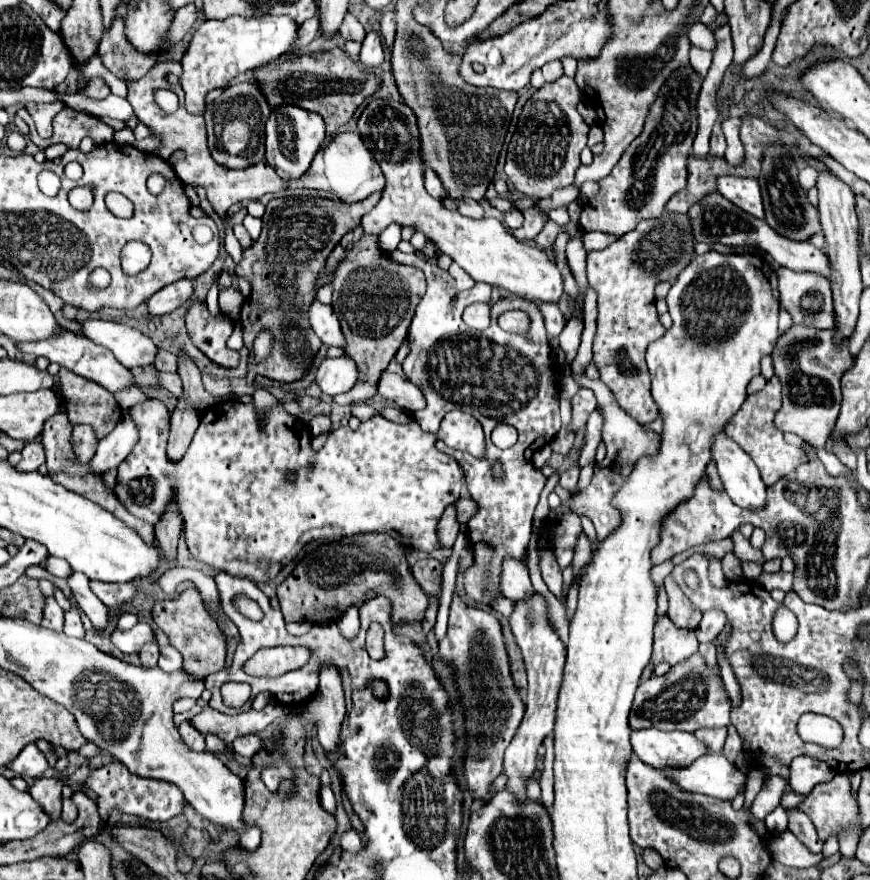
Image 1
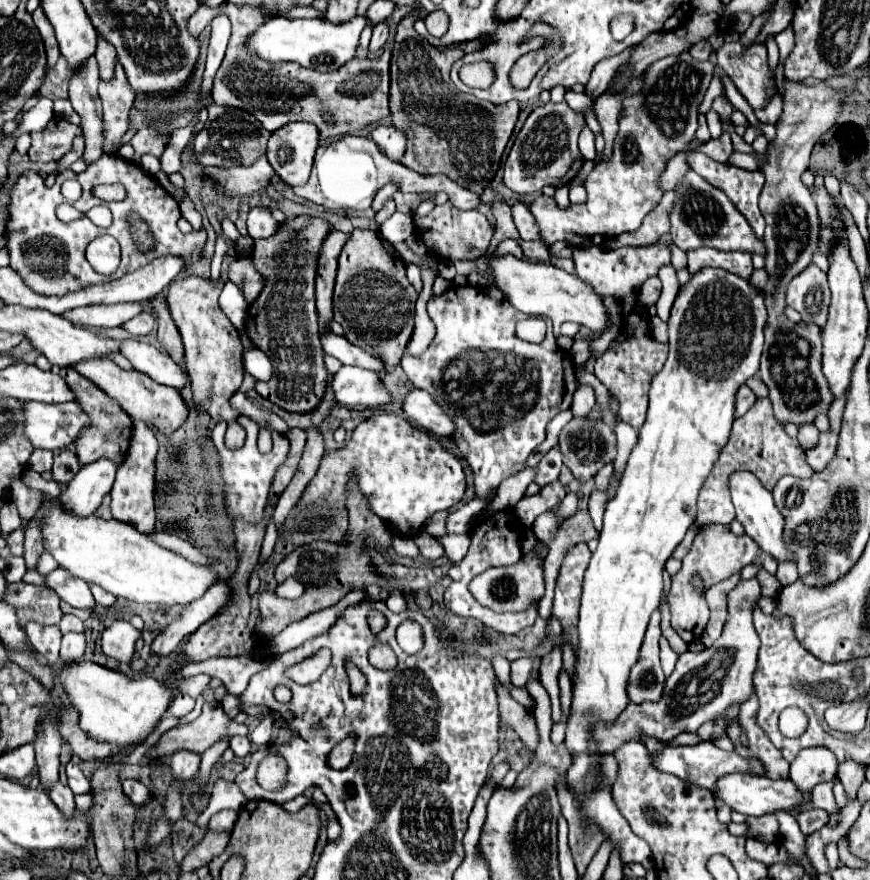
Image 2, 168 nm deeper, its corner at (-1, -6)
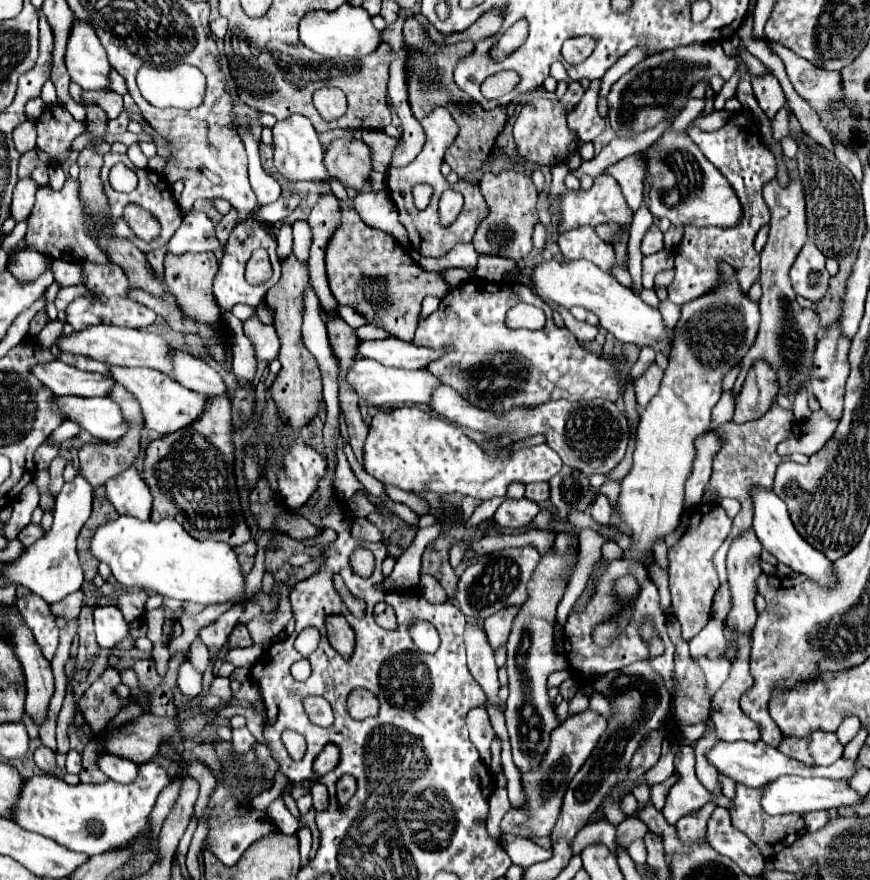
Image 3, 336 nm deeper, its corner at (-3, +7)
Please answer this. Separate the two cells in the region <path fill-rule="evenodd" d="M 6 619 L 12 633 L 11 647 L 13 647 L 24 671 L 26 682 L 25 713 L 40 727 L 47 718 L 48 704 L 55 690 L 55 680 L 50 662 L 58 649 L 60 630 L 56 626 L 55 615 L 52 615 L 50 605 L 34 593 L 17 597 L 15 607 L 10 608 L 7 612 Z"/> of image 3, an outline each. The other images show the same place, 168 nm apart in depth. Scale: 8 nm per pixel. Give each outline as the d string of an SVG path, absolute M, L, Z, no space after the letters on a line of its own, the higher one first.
M28 593L15 600L15 607L36 640L37 647L47 661L51 662L56 655L60 641L60 630L56 626L55 615L50 611L50 605L37 594Z
M16 607L10 608L7 612L7 623L11 630L11 647L14 649L14 653L22 665L24 671L24 678L26 682L26 701L25 701L25 713L28 714L35 724L39 727L44 723L47 718L47 712L49 711L49 702L53 697L55 690L54 675L52 675L51 663L44 658L44 655L37 647L36 640L33 640L33 634L26 626L26 623L22 622L22 617L16 609Z

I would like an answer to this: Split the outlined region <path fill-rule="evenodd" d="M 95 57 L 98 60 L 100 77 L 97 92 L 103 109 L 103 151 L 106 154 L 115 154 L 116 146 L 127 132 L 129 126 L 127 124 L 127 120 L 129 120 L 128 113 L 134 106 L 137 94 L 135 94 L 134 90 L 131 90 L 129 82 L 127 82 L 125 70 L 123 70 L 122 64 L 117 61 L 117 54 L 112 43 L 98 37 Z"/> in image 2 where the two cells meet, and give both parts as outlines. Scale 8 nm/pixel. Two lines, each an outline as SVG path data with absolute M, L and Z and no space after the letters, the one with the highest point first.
M98 37L95 57L98 60L99 77L105 80L113 78L117 54L112 43L106 42L106 39Z
M116 60L113 78L100 78L97 92L103 109L103 151L106 154L115 154L116 146L127 132L128 113L137 96L134 90L131 90L119 61Z

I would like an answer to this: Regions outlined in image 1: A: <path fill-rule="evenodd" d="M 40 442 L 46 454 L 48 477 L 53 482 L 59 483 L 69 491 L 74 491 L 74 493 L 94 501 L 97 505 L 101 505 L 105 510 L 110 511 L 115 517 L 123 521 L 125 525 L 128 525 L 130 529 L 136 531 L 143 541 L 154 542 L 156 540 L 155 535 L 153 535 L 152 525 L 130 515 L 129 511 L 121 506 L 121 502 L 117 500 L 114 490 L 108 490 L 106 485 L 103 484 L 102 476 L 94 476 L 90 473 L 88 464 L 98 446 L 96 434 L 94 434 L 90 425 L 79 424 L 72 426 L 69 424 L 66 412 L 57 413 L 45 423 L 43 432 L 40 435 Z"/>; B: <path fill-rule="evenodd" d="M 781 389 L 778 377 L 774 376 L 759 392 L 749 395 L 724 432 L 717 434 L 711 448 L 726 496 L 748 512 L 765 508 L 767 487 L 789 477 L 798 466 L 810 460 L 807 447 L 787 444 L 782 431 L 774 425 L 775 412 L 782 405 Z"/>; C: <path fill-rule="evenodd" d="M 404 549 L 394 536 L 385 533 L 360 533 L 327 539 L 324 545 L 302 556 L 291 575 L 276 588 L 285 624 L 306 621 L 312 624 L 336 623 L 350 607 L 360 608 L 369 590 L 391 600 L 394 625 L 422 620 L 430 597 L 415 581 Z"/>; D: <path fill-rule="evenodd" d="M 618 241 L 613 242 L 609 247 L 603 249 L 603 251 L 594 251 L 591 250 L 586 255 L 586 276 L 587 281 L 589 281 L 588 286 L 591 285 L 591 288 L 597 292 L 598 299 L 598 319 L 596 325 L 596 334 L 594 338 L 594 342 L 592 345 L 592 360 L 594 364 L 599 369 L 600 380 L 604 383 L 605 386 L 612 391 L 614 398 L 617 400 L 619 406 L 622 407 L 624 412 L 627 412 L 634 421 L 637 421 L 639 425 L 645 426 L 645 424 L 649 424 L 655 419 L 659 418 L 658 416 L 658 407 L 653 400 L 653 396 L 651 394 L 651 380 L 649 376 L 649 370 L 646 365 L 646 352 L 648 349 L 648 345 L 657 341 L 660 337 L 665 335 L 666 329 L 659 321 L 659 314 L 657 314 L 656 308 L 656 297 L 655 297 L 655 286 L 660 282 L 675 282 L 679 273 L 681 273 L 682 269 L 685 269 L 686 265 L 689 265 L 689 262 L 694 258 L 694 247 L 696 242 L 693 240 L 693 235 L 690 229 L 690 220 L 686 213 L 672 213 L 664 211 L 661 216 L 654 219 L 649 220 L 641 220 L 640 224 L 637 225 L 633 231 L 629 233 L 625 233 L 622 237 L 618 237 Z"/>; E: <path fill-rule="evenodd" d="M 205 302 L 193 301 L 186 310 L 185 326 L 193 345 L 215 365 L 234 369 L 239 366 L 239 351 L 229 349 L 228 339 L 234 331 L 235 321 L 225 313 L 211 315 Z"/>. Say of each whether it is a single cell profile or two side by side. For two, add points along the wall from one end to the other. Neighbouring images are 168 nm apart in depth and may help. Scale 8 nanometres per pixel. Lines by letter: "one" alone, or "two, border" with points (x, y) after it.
A: two, border (73, 426), (70, 439), (71, 447), (75, 457), (81, 463), (87, 464)
B: two, border (723, 432), (749, 455), (767, 486)
C: one
D: one
E: one

